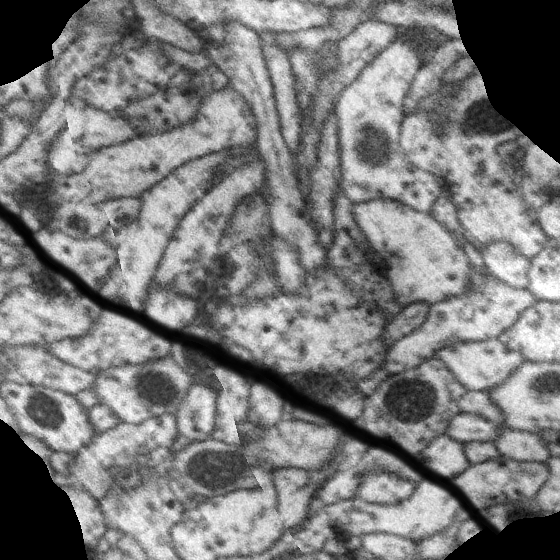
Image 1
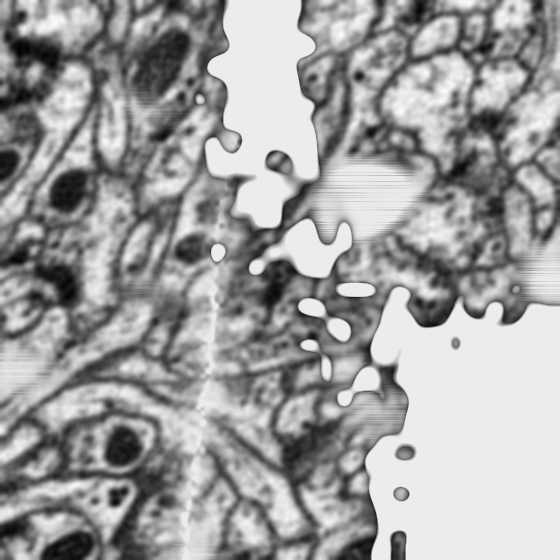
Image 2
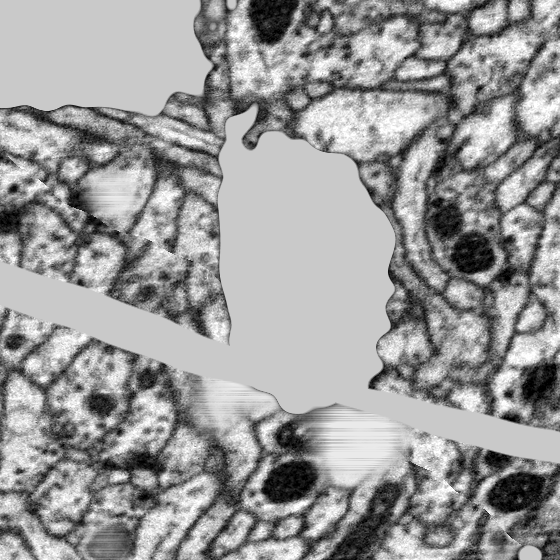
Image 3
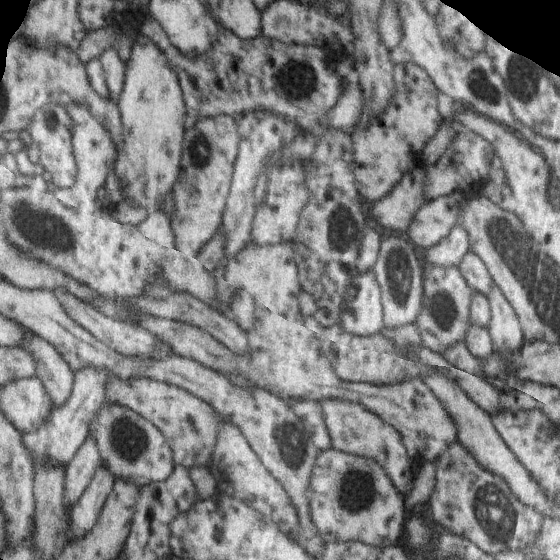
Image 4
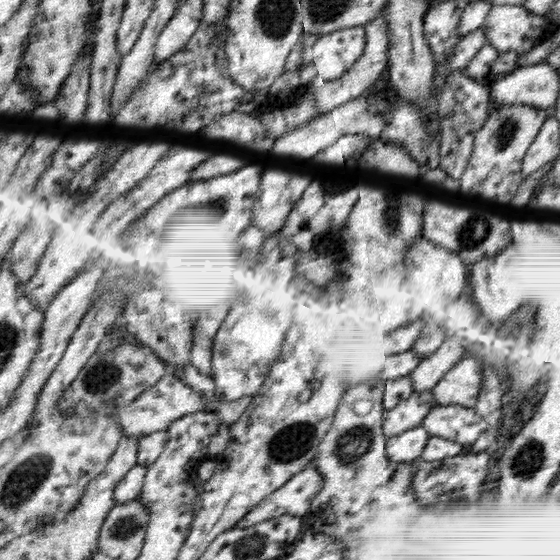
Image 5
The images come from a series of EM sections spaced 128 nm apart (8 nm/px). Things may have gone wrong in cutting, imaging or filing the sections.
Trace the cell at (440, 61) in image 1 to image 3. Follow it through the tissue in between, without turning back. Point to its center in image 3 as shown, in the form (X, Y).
(219, 108)

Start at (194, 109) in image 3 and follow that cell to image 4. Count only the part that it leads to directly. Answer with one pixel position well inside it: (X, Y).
(67, 428)

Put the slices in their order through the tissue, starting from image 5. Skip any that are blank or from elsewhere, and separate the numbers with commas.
5, 2, 4, 3, 1

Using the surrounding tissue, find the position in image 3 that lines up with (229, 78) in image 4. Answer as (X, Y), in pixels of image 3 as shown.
(456, 186)

